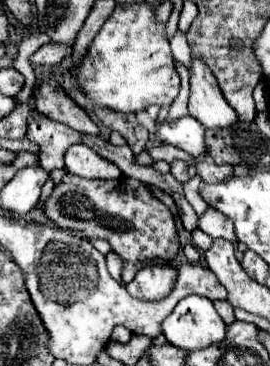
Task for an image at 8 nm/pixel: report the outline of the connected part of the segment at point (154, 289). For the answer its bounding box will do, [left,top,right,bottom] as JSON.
[126,265,176,301]

